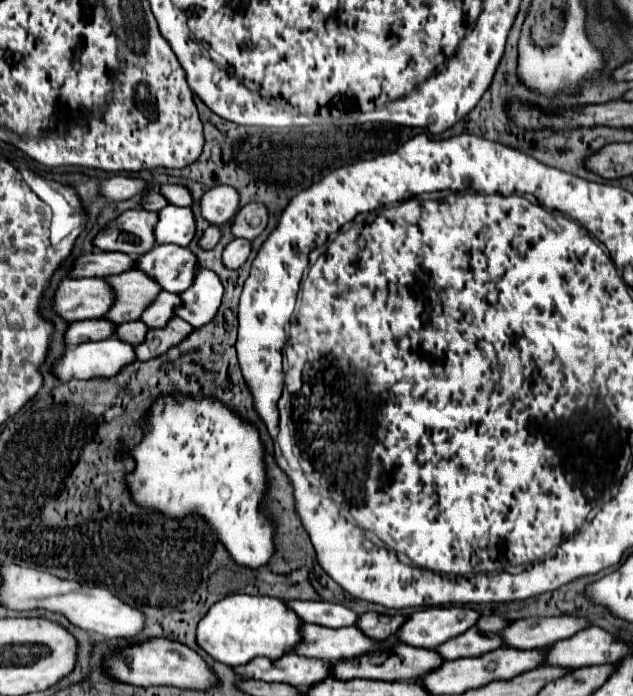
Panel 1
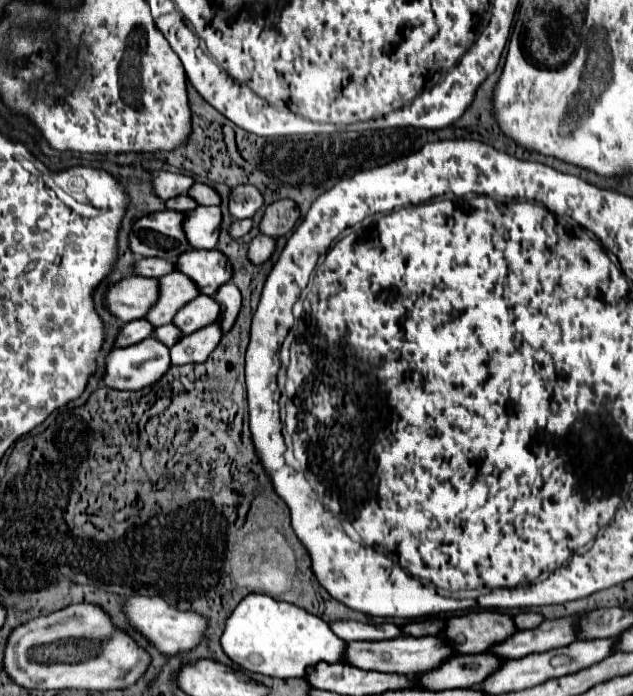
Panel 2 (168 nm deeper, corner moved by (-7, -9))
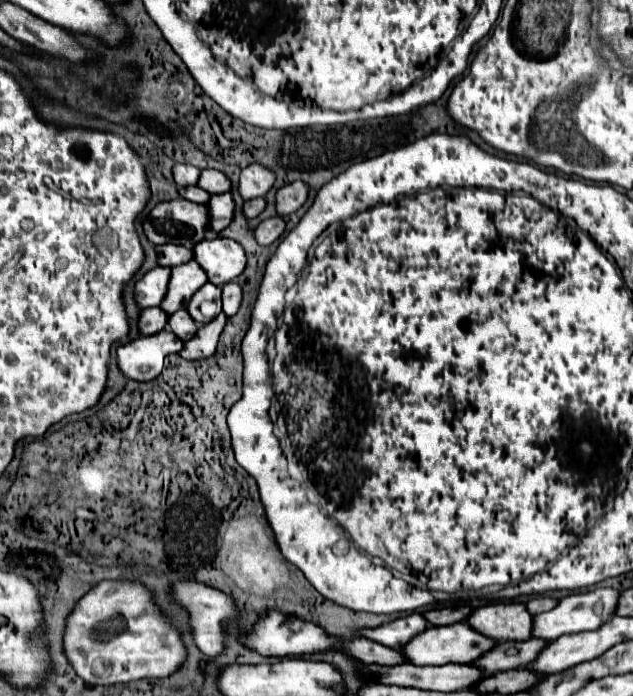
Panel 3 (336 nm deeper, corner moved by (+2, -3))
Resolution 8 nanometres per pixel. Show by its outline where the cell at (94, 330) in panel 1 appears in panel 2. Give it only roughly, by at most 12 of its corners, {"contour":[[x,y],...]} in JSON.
{"contour":[[136,319],[124,325],[118,347],[144,341],[154,333],[148,319]]}

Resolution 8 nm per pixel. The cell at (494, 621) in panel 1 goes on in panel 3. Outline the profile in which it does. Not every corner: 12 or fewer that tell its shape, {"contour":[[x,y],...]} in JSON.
{"contour":[[535,597],[527,601],[531,615],[549,611],[557,601],[549,597]]}

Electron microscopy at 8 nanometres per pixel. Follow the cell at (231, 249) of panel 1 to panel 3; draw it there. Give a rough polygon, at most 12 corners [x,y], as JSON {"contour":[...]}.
{"contour":[[281,217],[261,221],[253,231],[259,245],[271,245],[285,231]]}

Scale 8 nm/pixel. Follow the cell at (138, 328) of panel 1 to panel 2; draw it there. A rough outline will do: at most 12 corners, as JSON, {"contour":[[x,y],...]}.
{"contour":[[174,325],[154,331],[162,343],[172,347],[182,339],[182,331]]}

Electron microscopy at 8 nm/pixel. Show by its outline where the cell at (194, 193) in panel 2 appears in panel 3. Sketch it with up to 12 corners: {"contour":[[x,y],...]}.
{"contour":[[201,171],[197,185],[211,195],[231,187],[221,171]]}

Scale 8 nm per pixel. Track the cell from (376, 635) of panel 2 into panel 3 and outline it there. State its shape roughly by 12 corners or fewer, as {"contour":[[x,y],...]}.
{"contour":[[411,613],[375,629],[357,631],[361,637],[389,647],[401,647],[429,623]]}

